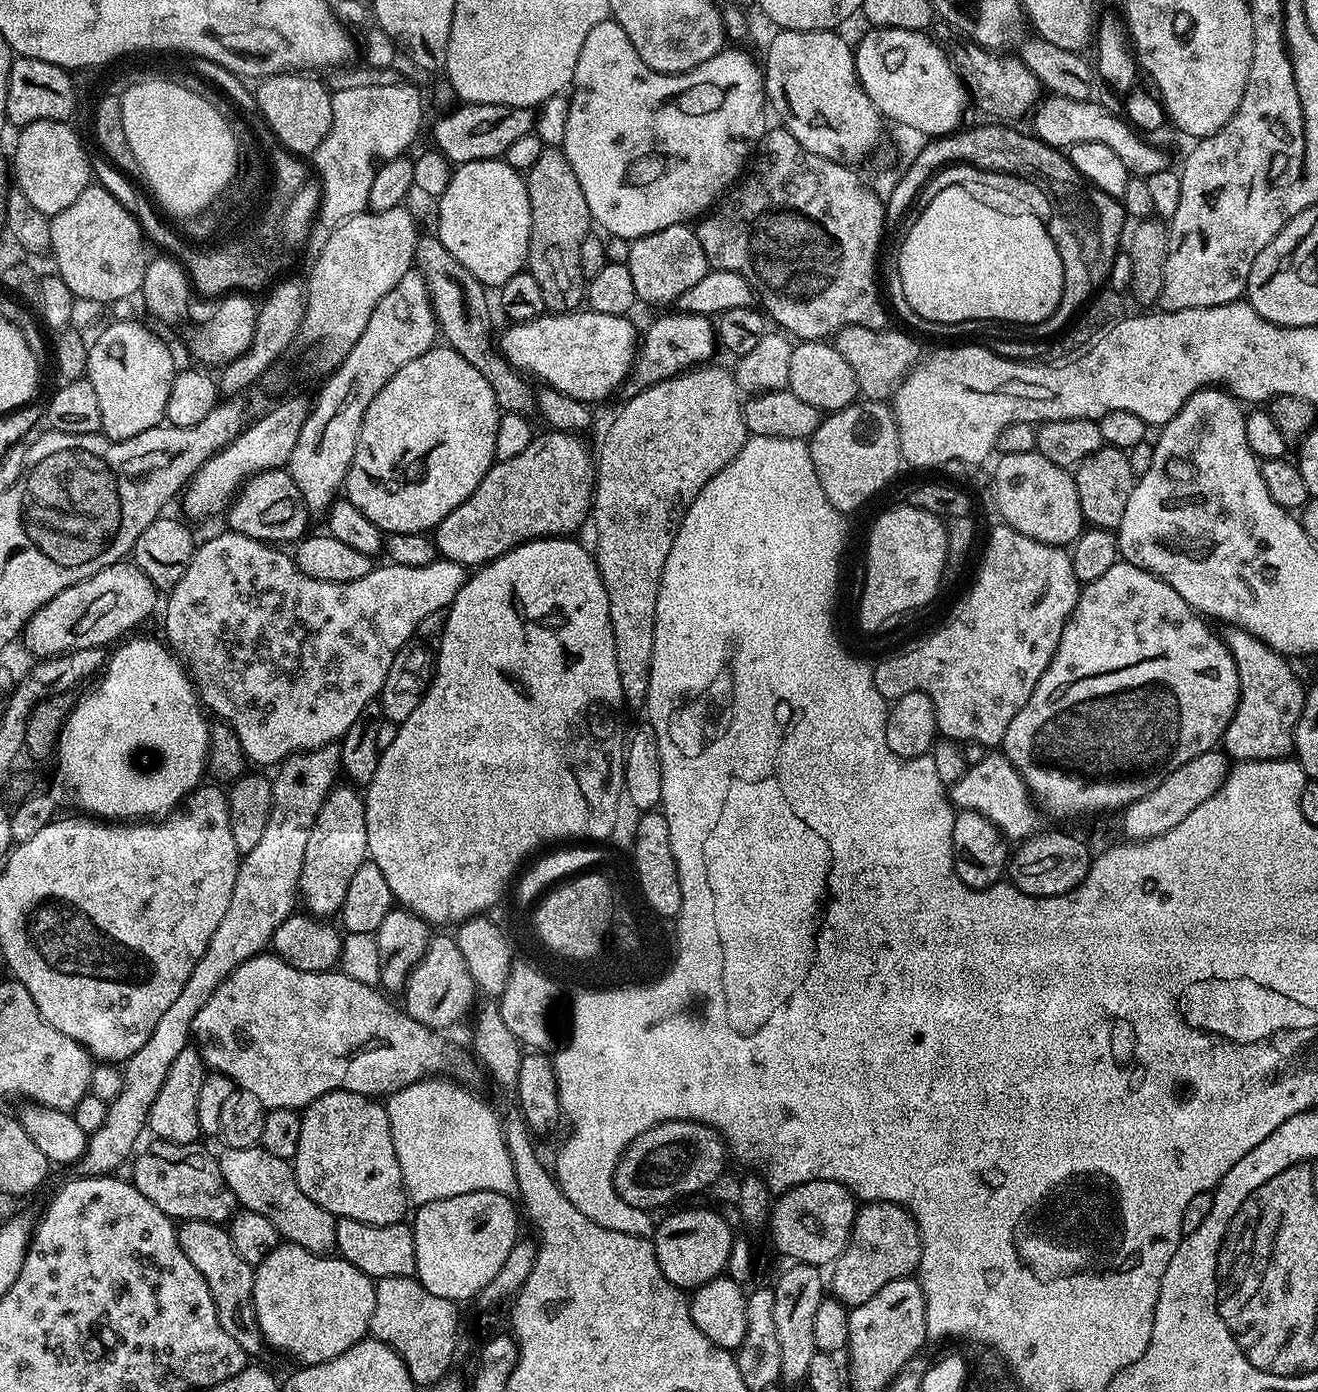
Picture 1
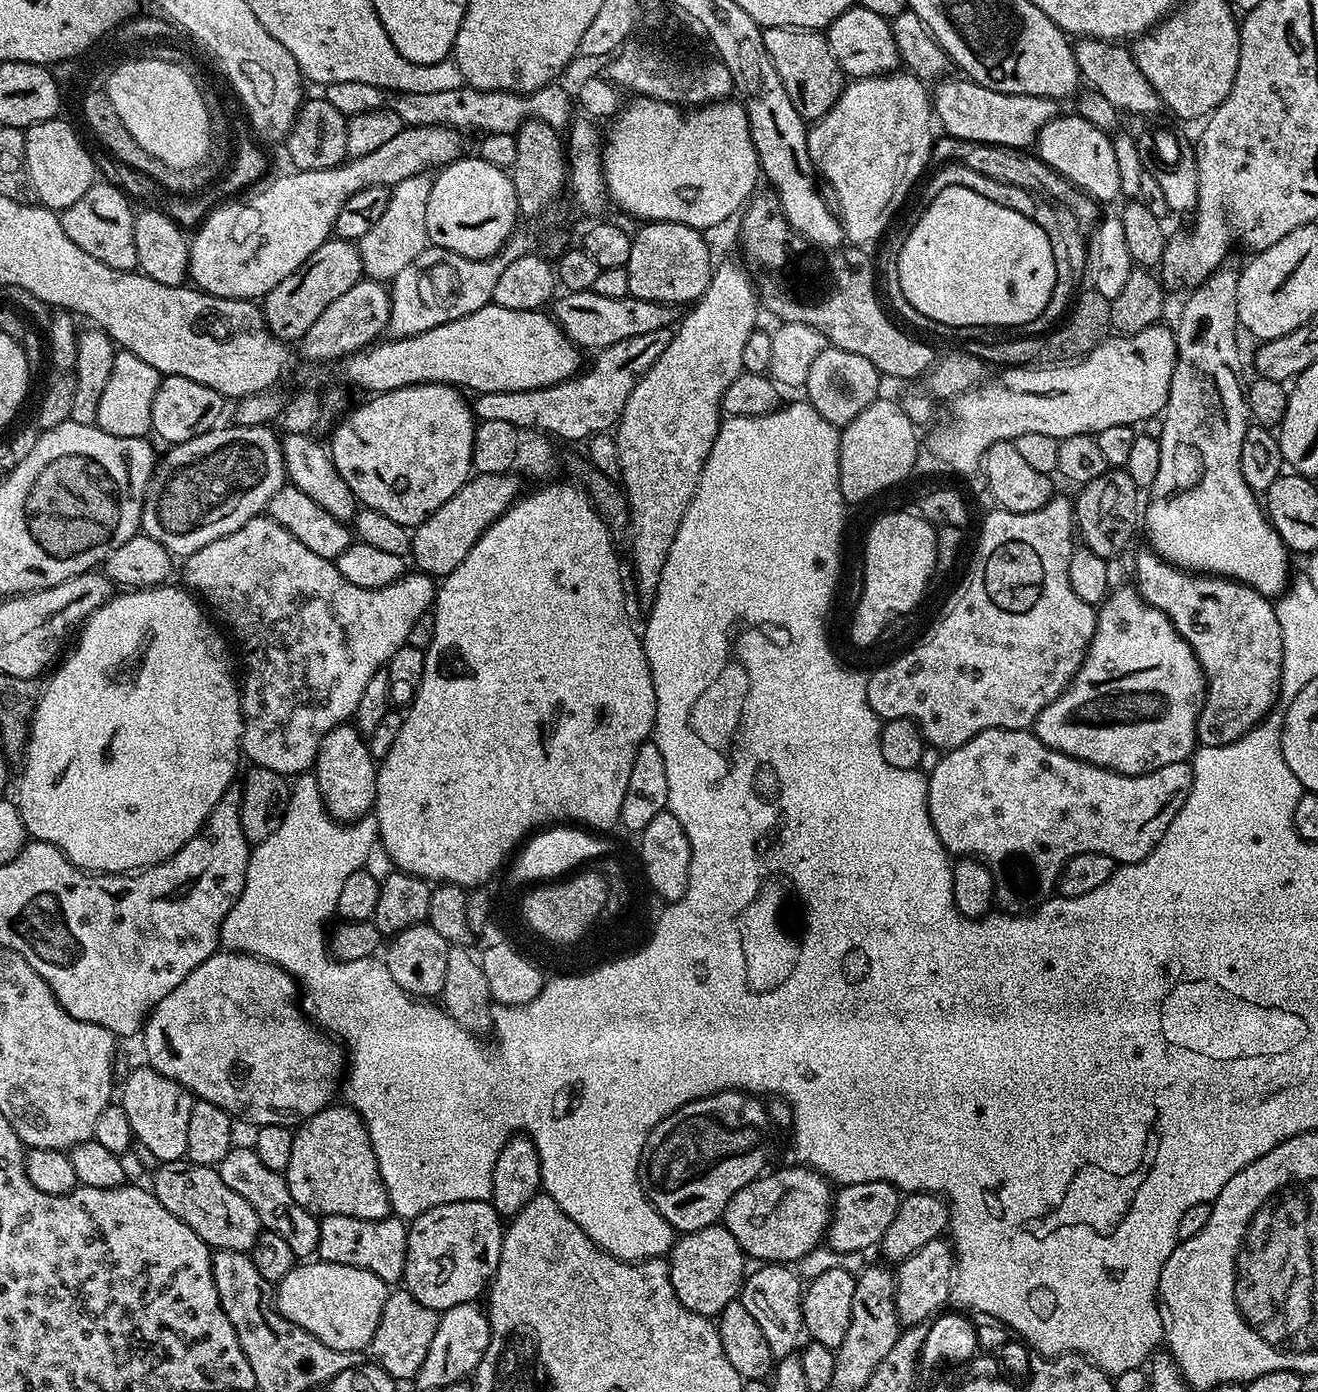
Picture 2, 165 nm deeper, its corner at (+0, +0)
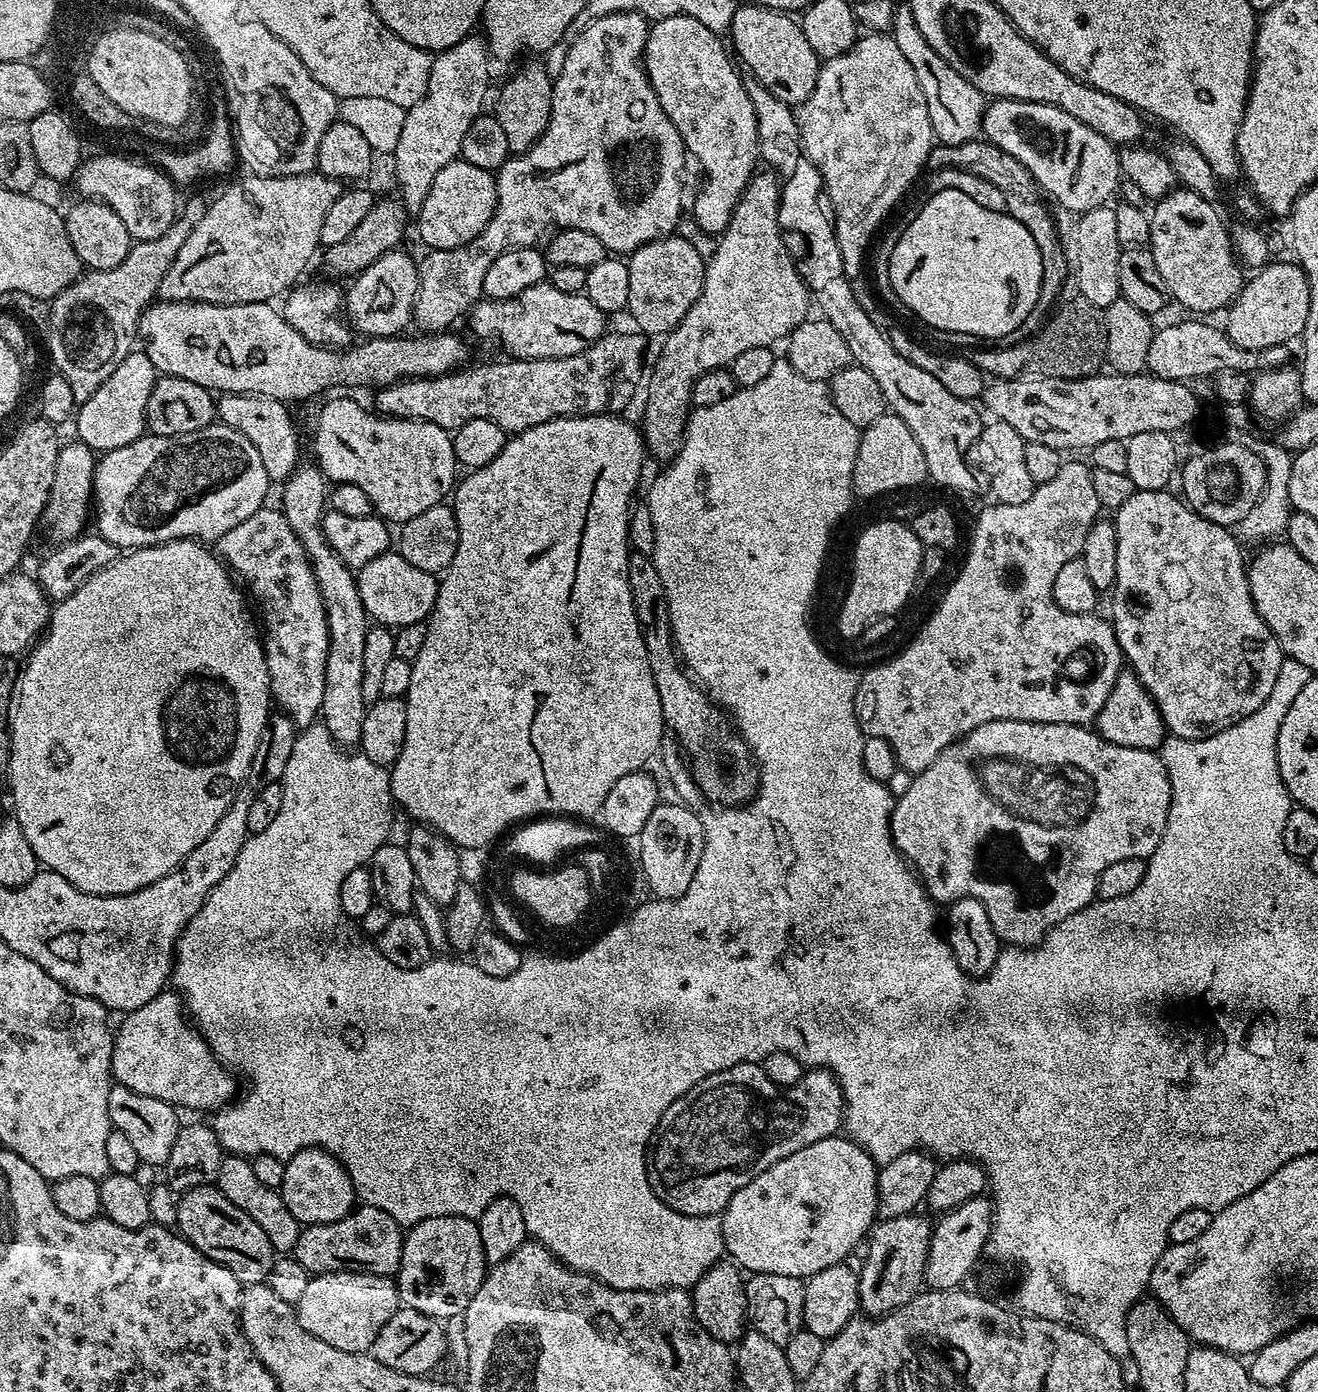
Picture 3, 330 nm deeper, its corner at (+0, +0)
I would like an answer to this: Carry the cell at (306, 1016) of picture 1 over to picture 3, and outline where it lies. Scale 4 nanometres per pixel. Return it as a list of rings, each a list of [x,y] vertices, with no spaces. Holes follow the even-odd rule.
[[[175,991],[158,993],[146,1006],[138,1006],[121,1020],[124,1021],[115,1029],[112,1042],[115,1083],[146,1094],[146,1098],[162,1098],[162,1102],[180,1110],[197,1108],[211,1113],[232,1103],[237,1095],[237,1077],[220,1063],[208,1041],[190,1023],[184,1002]]]

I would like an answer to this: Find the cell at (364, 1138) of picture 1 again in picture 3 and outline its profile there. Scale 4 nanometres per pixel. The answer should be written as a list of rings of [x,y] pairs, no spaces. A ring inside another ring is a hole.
[[[303,1148],[286,1161],[286,1178],[278,1189],[286,1210],[298,1218],[301,1226],[338,1222],[353,1208],[357,1207],[356,1191],[350,1182],[350,1174],[332,1153],[321,1148]]]

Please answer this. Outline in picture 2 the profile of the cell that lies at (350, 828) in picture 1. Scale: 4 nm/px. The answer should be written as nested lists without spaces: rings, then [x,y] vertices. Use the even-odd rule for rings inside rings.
[[[351,723],[340,724],[318,746],[314,765],[314,775],[318,790],[328,813],[341,822],[360,820],[369,815],[376,803],[376,769],[377,761],[373,760],[368,749],[367,739]]]

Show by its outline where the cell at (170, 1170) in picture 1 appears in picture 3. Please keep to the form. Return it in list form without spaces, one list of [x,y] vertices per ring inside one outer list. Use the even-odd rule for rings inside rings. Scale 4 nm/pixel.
[[[215,1184],[194,1186],[190,1190],[179,1193],[176,1201],[177,1220],[175,1227],[185,1240],[190,1241],[206,1258],[226,1266],[234,1278],[238,1278],[241,1286],[263,1284],[268,1279],[278,1253],[270,1246],[270,1238],[266,1238],[262,1226],[250,1218]]]

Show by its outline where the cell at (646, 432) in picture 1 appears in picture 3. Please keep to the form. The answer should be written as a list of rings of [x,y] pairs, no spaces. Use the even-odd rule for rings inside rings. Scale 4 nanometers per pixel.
[[[771,170],[757,171],[746,186],[746,190],[736,203],[730,222],[723,232],[719,233],[716,249],[712,257],[707,257],[704,265],[704,285],[698,302],[690,308],[686,318],[673,332],[663,337],[664,345],[660,348],[660,357],[656,365],[651,365],[648,384],[648,401],[644,404],[644,424],[642,435],[644,447],[663,462],[671,461],[680,453],[680,445],[684,443],[684,434],[688,427],[690,409],[693,407],[692,391],[698,378],[715,368],[728,368],[738,354],[745,350],[767,348],[775,345],[775,340],[783,341],[791,336],[798,325],[809,319],[810,293],[800,277],[785,236],[780,227],[779,206],[782,180]]]

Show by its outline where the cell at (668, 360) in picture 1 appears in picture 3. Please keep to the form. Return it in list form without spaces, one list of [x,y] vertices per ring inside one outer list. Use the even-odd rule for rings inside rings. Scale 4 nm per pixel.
[[[620,332],[617,336],[606,334],[589,344],[585,352],[570,358],[508,358],[505,364],[480,364],[477,368],[465,367],[447,376],[402,380],[399,384],[379,389],[375,393],[374,408],[386,416],[434,422],[434,426],[449,430],[466,426],[466,422],[474,418],[490,418],[490,422],[498,422],[498,426],[509,434],[519,434],[563,416],[620,414],[635,398],[636,387],[646,376],[646,340],[643,335],[632,332]]]

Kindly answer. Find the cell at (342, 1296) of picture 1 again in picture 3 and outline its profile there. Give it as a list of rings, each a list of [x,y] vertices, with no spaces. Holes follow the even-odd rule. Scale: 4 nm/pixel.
[[[322,1272],[309,1279],[302,1298],[298,1298],[294,1307],[298,1322],[302,1322],[302,1330],[314,1334],[314,1338],[322,1338],[322,1342],[336,1347],[337,1350],[367,1352],[371,1349],[374,1338],[378,1338],[378,1330],[382,1330],[382,1326],[390,1322],[401,1304],[395,1279],[372,1276],[369,1272]]]

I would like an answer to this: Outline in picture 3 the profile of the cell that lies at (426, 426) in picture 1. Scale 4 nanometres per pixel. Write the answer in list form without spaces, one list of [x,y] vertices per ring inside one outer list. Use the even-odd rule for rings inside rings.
[[[328,400],[325,402],[320,410],[320,417],[316,420],[316,460],[315,463],[329,481],[335,482],[336,484],[353,484],[354,486],[360,487],[370,497],[373,513],[396,526],[405,524],[410,518],[418,518],[418,514],[422,514],[422,510],[430,510],[430,506],[445,503],[453,495],[458,483],[458,475],[456,476],[458,465],[456,463],[456,455],[454,454],[454,446],[452,445],[452,437],[449,429],[443,428],[442,426],[434,426],[434,422],[403,420],[397,416],[377,414],[372,410],[367,412],[356,400]]]

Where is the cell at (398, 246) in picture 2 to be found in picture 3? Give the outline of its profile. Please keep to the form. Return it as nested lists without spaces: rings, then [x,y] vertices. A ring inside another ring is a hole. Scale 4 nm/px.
[[[470,34],[454,46],[435,53],[430,66],[430,82],[422,102],[407,109],[402,124],[402,138],[394,153],[396,159],[396,184],[405,209],[419,214],[438,170],[457,159],[470,122],[485,111],[484,99],[488,96],[488,41],[483,35]]]

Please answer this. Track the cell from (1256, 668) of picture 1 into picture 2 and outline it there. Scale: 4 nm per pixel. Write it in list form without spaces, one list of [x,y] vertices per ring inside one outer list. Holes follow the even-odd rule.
[[[1143,550],[1136,556],[1134,587],[1150,606],[1162,610],[1178,634],[1194,650],[1208,681],[1208,692],[1196,723],[1196,739],[1203,747],[1226,746],[1242,739],[1268,713],[1277,707],[1282,670],[1282,630],[1278,626],[1276,605],[1250,586],[1226,576],[1197,574],[1166,563],[1154,551]]]

